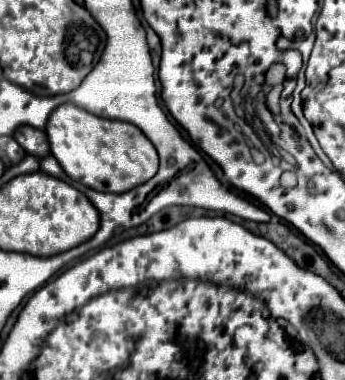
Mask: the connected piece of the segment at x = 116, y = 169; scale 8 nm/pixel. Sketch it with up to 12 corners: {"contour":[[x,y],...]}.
{"contour":[[62,103],[44,131],[64,173],[124,193],[154,177],[136,125]]}

